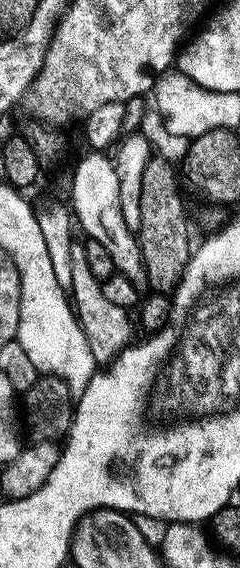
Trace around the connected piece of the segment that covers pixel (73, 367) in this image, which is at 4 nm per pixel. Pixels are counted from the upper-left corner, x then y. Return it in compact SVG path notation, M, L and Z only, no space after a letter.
M46 256L46 260L26 260L26 264L18 265L18 278L22 282L22 302L16 340L26 350L37 373L60 376L72 393L84 392L98 371L98 361L90 354L86 334L76 319L69 293L58 286L54 262L50 262L50 256Z

